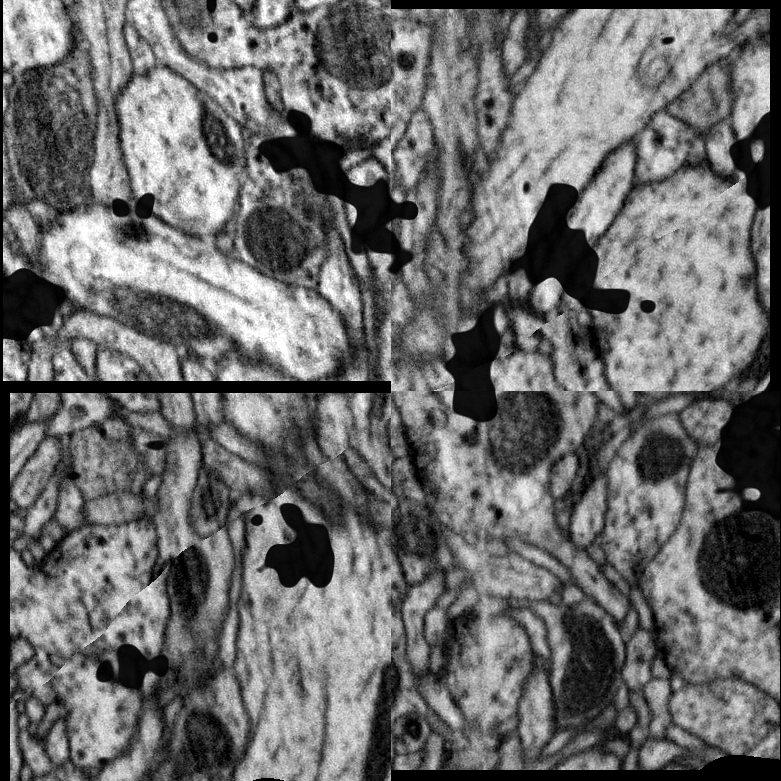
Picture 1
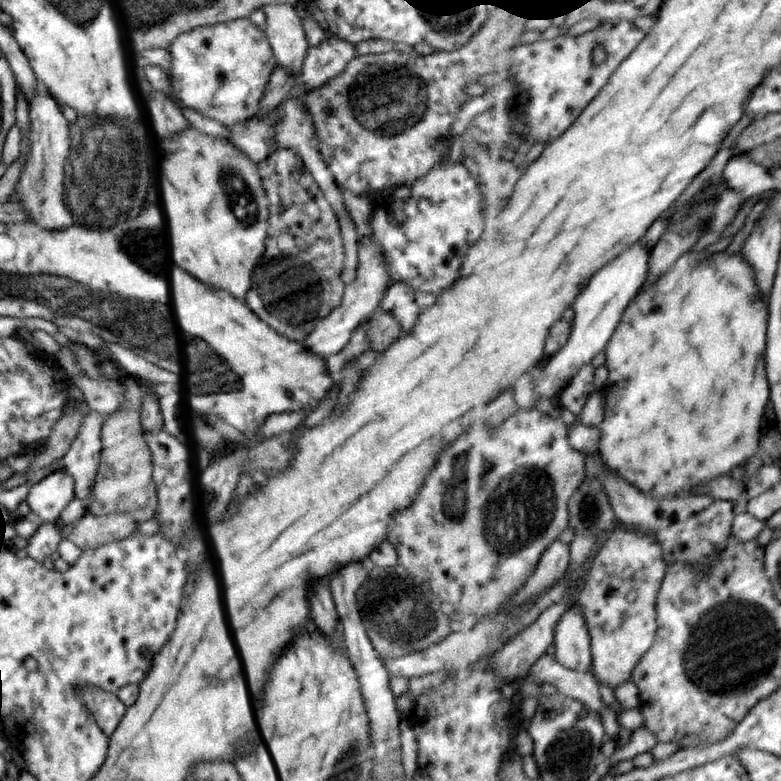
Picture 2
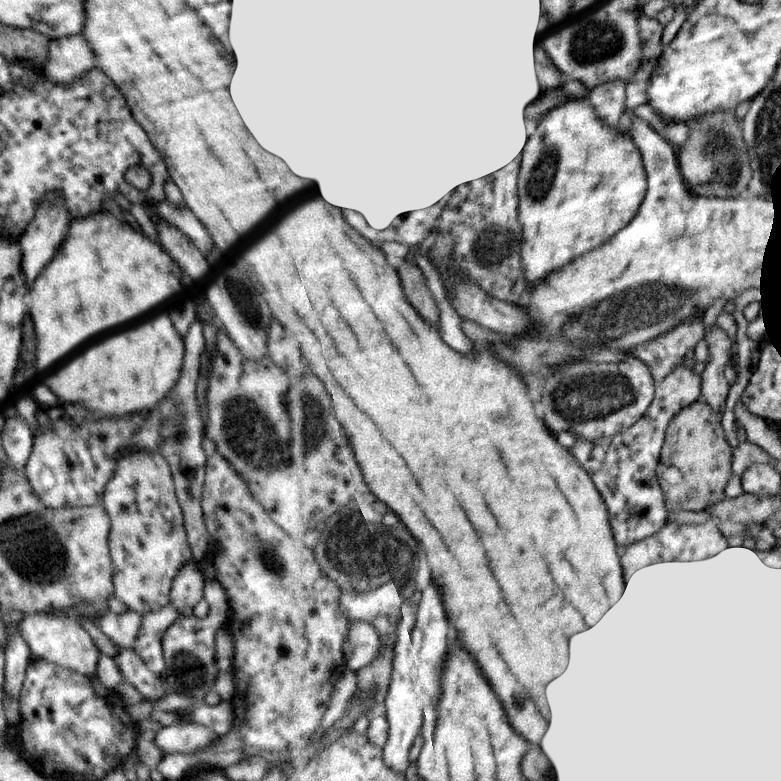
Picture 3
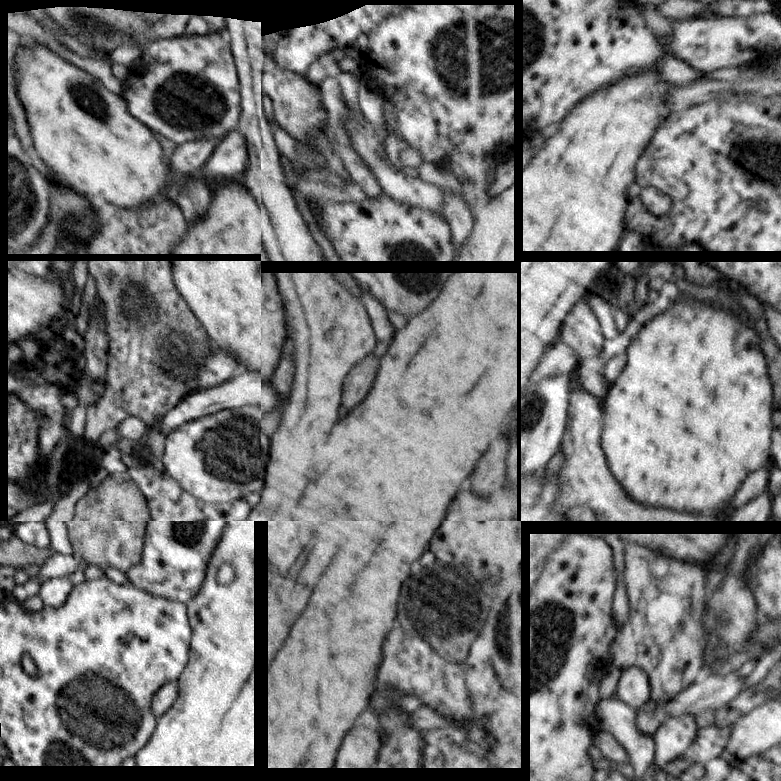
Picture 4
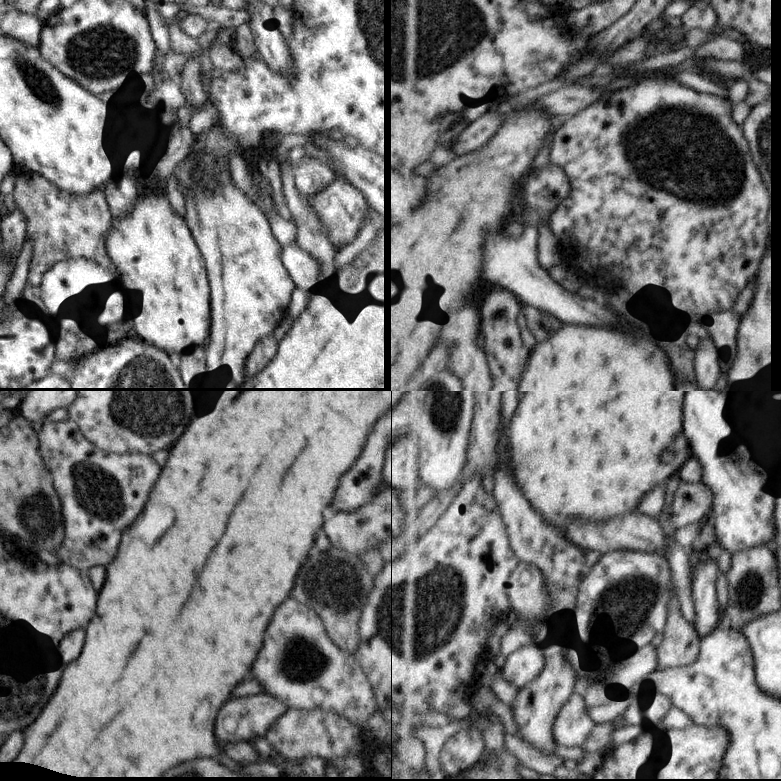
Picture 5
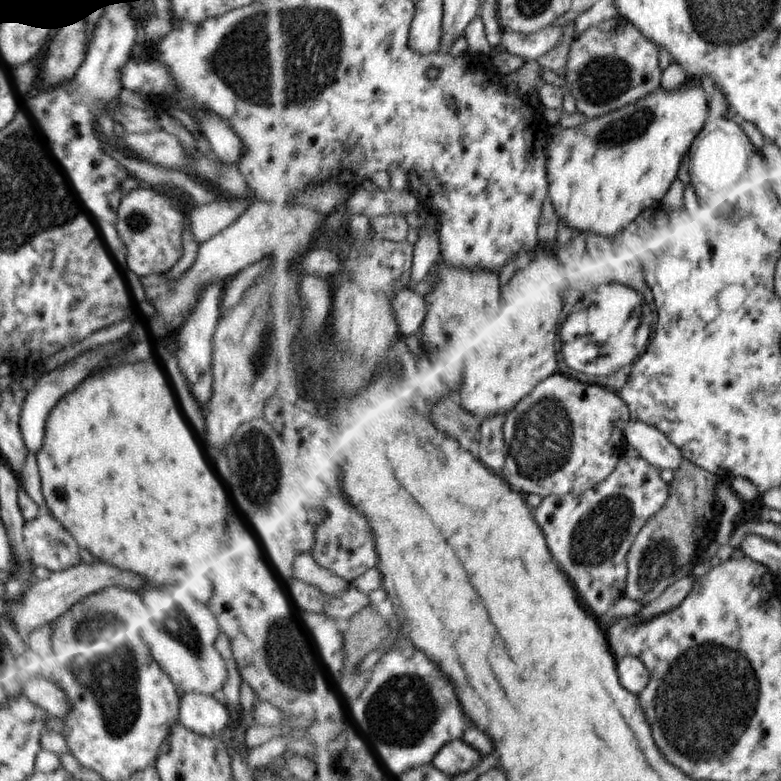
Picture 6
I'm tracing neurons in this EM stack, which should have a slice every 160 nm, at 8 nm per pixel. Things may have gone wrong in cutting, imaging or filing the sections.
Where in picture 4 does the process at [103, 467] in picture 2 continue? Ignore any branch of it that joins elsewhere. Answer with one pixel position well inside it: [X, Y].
[105, 527]

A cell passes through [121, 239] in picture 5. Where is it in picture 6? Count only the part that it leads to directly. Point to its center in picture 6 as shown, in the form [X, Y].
[514, 345]

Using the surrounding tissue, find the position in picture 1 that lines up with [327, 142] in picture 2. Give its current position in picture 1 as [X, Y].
[302, 91]

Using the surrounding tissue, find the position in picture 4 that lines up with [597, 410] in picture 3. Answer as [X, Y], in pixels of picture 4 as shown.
[218, 469]

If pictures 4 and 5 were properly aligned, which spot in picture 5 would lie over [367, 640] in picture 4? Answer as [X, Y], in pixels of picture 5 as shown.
[259, 614]

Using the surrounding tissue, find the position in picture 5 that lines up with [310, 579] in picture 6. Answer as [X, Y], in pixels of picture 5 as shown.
[381, 527]

